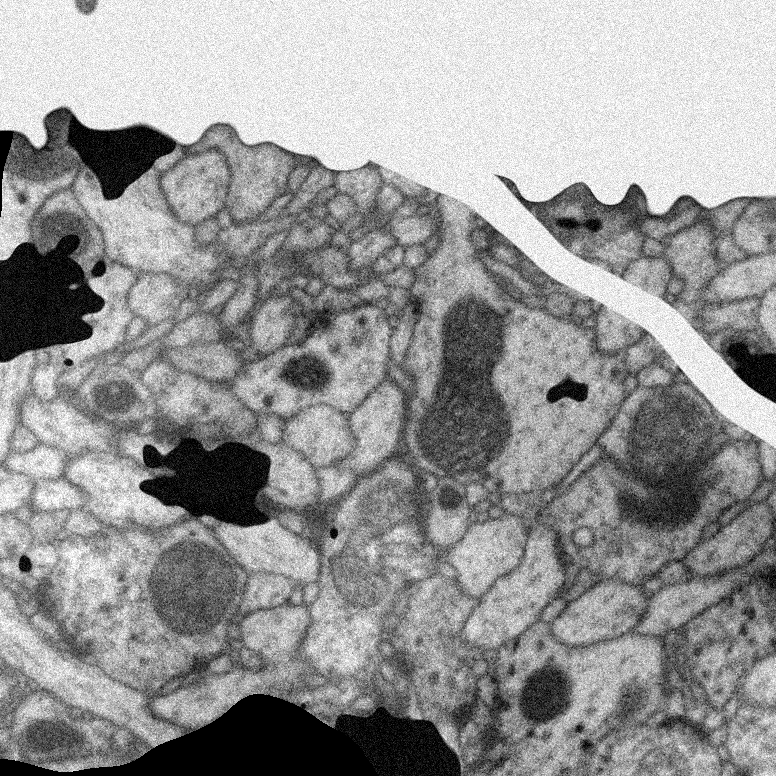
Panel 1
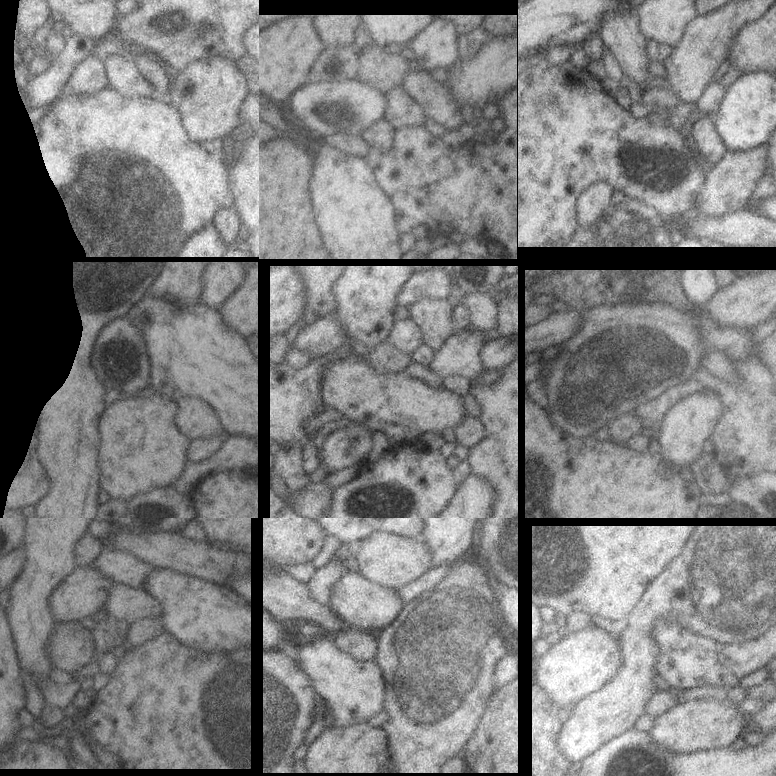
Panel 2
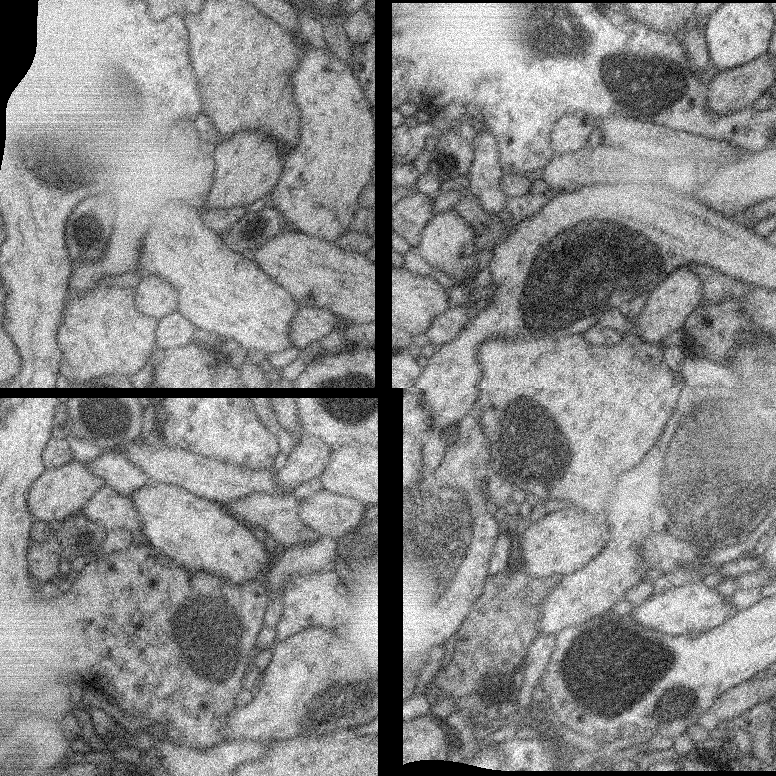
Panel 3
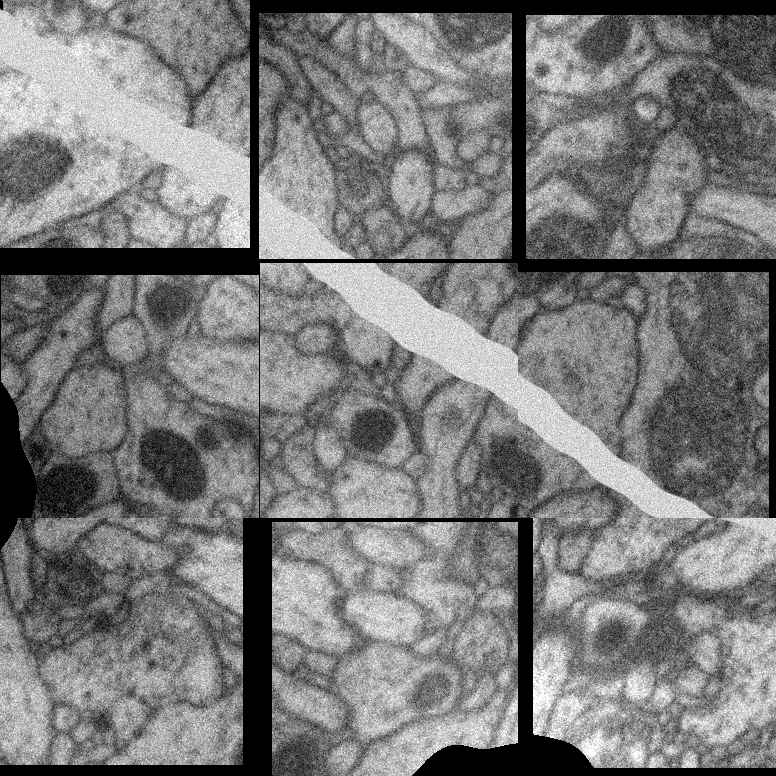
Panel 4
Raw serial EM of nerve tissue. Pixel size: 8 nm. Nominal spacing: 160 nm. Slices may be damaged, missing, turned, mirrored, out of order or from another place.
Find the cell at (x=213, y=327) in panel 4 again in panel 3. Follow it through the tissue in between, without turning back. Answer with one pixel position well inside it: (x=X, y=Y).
(x=319, y=274)

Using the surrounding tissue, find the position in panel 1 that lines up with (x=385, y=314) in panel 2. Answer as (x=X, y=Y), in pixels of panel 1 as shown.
(x=323, y=186)

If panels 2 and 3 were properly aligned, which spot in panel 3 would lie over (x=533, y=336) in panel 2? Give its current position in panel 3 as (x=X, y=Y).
(x=507, y=226)

